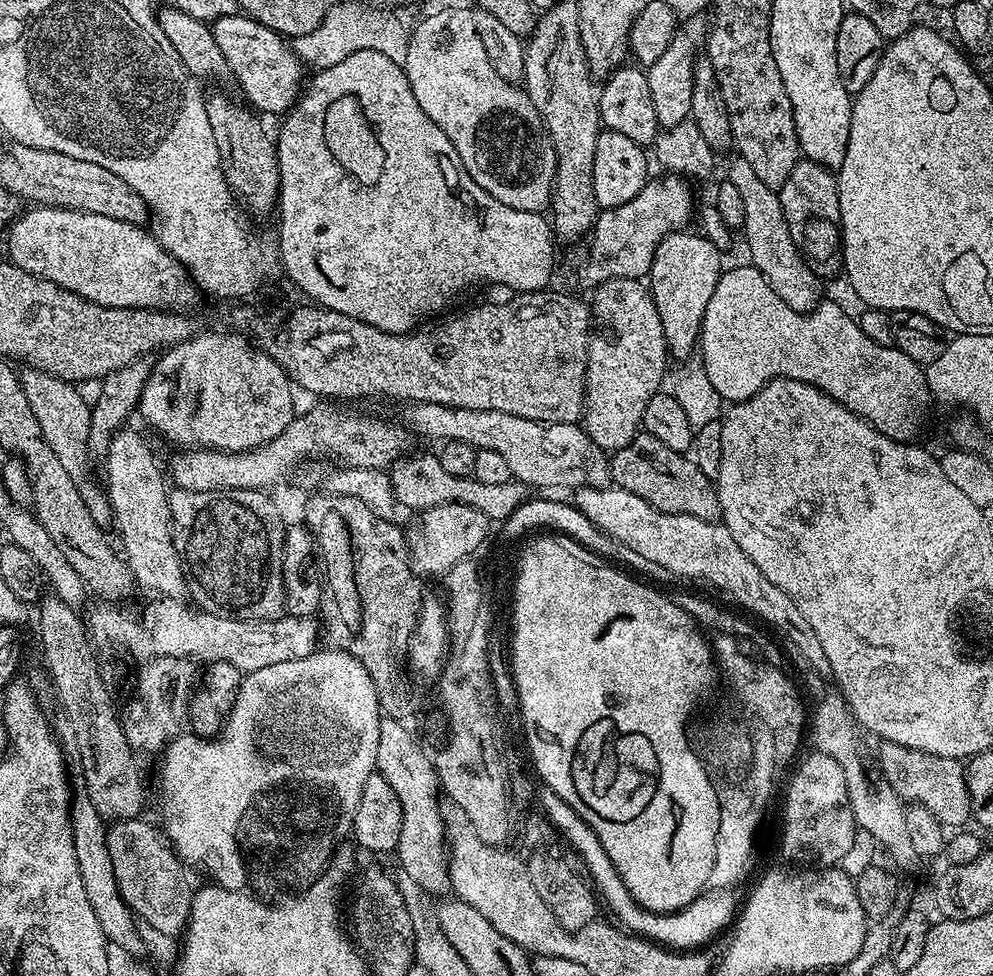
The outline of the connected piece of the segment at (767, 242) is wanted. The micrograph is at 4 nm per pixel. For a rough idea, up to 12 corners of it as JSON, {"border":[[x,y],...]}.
{"border":[[739,154],[726,179],[743,199],[751,267],[790,310],[822,299],[790,238],[779,191]]}

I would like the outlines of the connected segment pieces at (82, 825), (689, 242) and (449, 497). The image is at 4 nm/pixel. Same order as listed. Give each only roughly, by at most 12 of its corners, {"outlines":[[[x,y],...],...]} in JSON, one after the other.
{"outlines":[[[86,794],[71,801],[74,854],[104,935],[143,957],[123,900],[106,821]],[[672,232],[648,275],[668,353],[691,359],[724,270],[698,232]],[[435,454],[390,469],[408,508],[464,504],[503,522],[531,497],[521,480],[454,478]]]}

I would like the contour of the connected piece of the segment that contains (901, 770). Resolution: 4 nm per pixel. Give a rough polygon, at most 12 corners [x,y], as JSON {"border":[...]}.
{"border":[[883,741],[883,783],[948,830],[972,820],[965,765]]}

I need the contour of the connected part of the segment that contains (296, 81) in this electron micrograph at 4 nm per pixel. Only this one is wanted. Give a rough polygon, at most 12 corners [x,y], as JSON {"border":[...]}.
{"border":[[245,14],[210,27],[231,77],[260,114],[302,91],[289,41]]}

